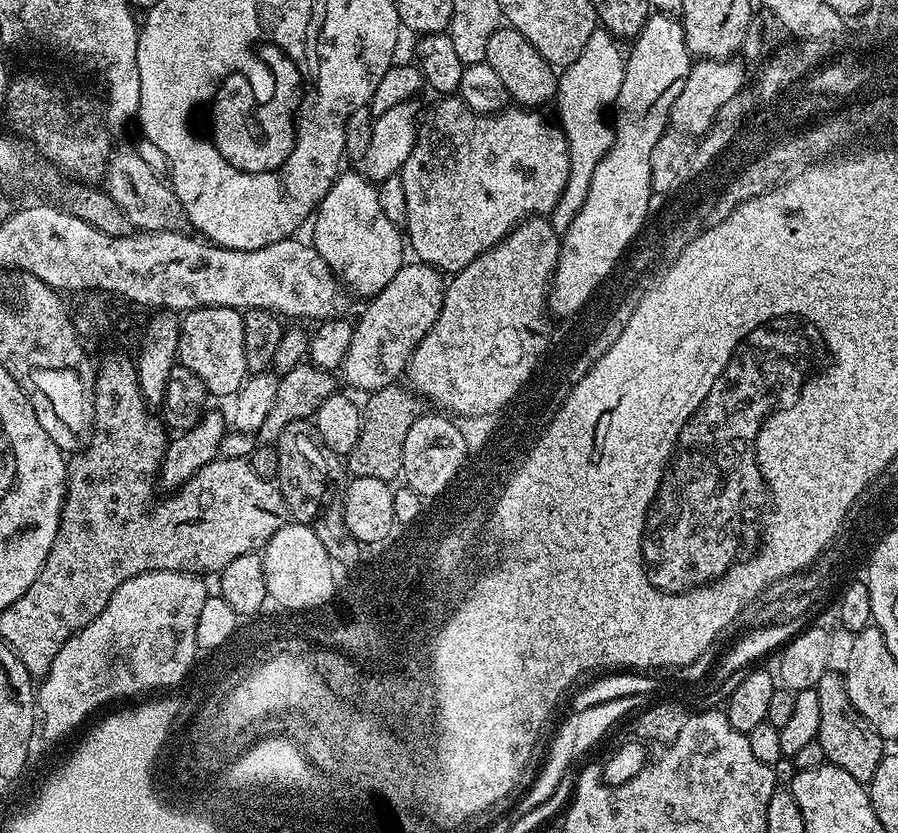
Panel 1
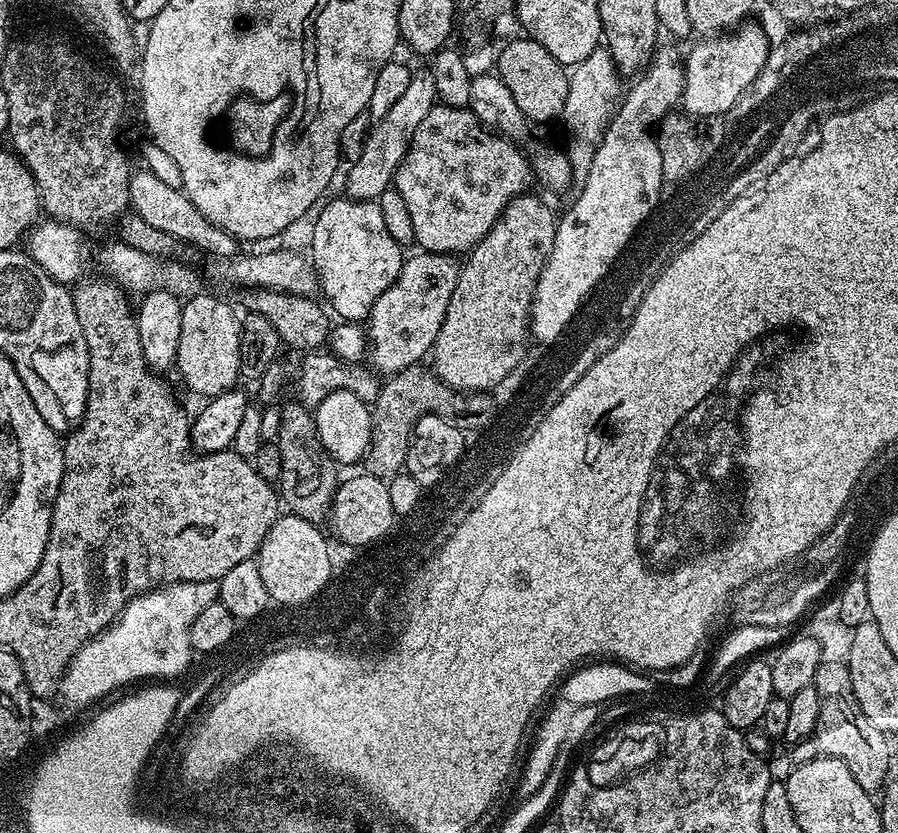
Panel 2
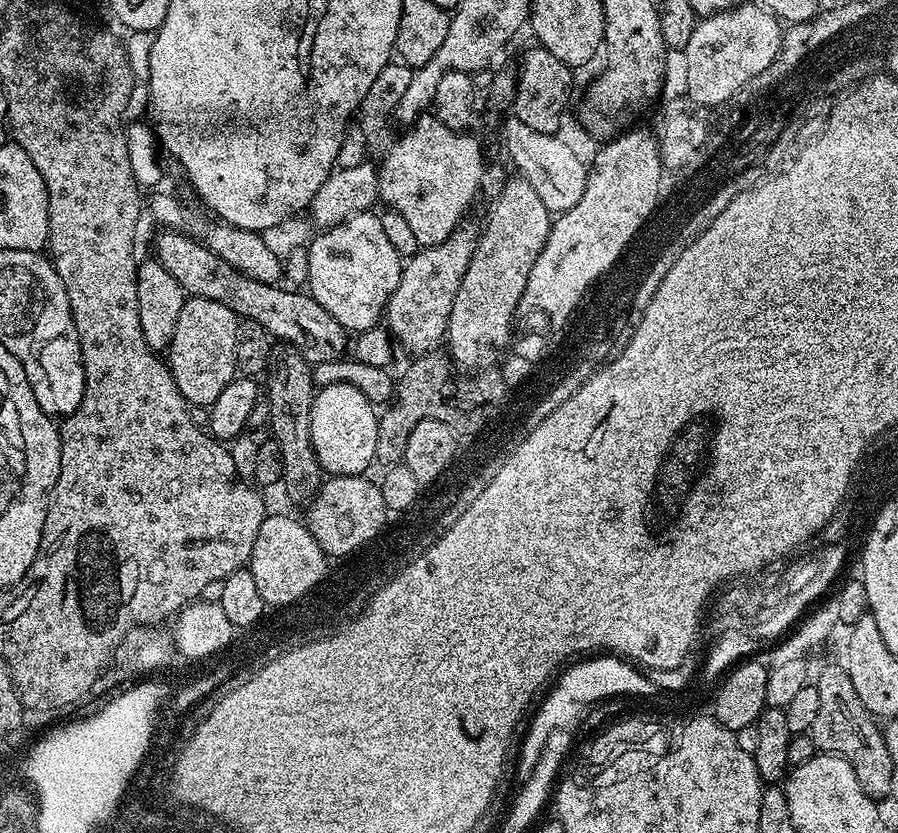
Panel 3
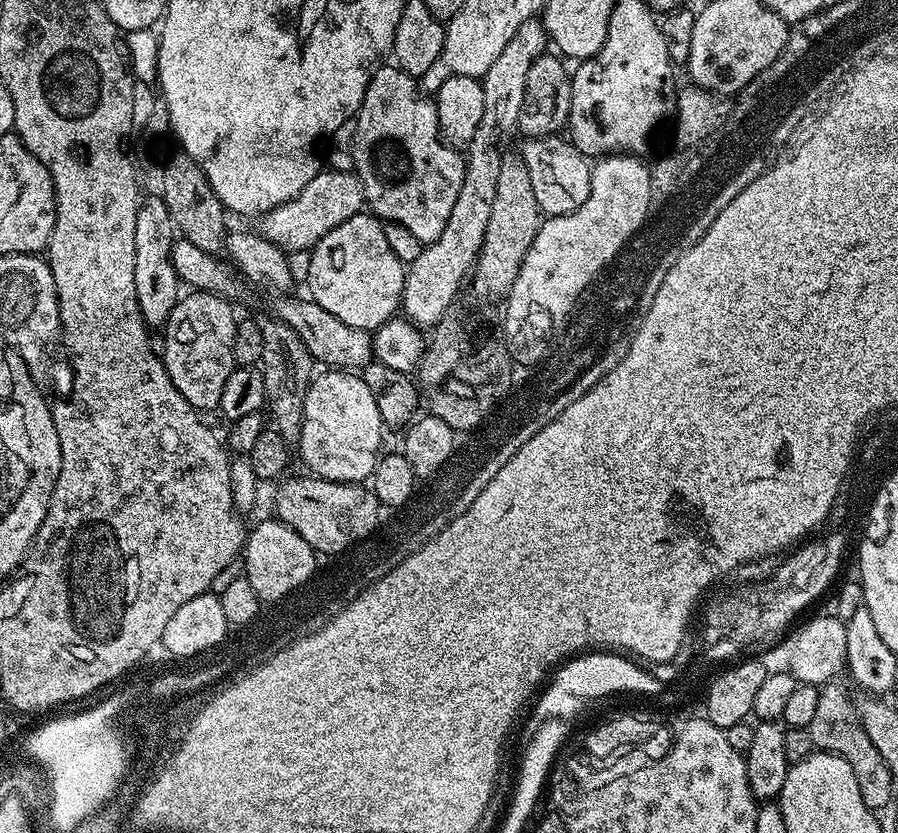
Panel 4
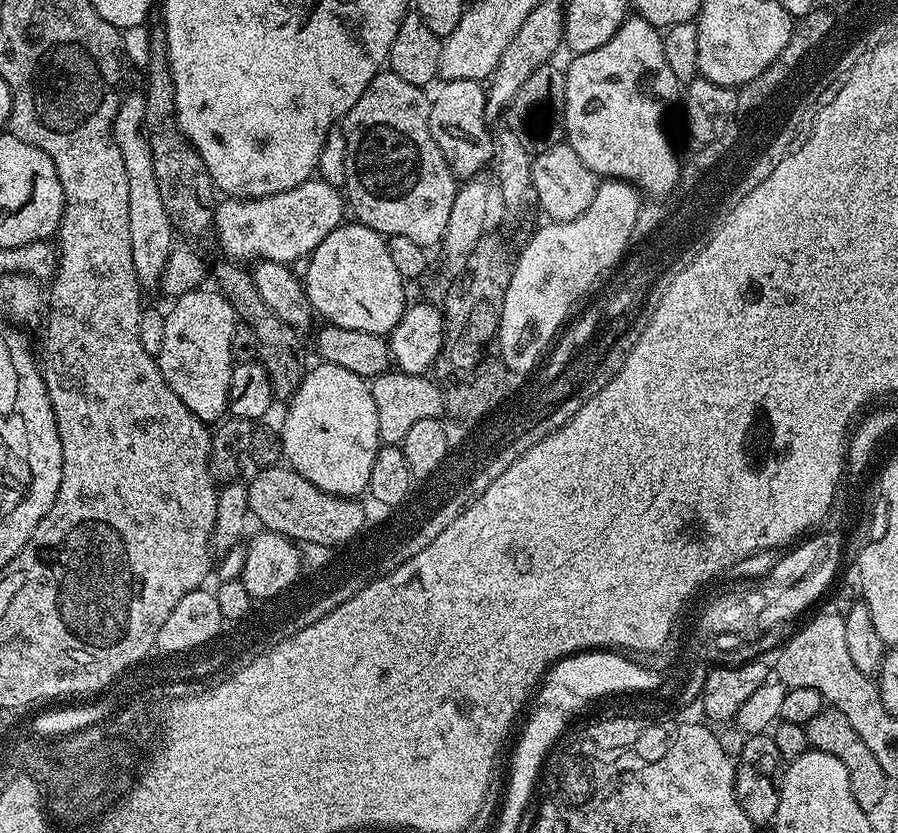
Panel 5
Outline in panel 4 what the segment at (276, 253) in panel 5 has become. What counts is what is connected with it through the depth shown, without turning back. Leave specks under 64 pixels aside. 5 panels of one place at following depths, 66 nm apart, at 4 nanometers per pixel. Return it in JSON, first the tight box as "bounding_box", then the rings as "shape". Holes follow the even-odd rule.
{"bounding_box":[258,170,364,253],"shape":[[[322,170],[310,178],[310,182],[306,182],[306,190],[302,190],[290,202],[280,204],[259,217],[258,232],[289,253],[300,252],[303,248],[311,250],[323,236],[334,230],[334,226],[342,226],[342,222],[361,215],[364,207],[364,191],[356,175]]]}

